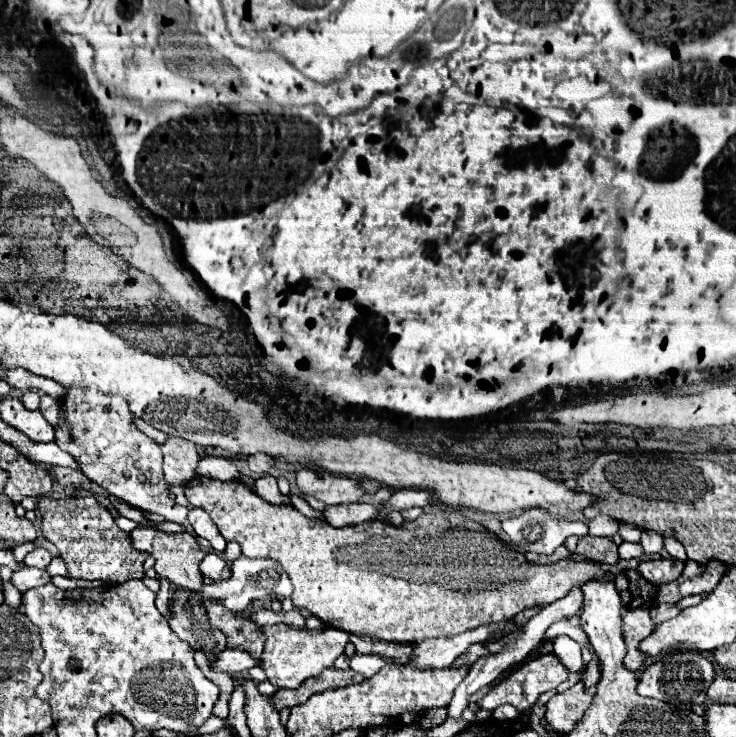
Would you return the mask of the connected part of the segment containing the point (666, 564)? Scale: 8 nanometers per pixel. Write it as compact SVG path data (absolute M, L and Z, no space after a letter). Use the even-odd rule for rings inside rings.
M642 559L638 573L654 585L664 585L676 581L684 569L684 563L678 559Z

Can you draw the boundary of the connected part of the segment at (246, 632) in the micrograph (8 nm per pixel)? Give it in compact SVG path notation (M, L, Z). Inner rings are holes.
M206 605L210 625L218 631L222 631L228 639L228 649L242 649L250 653L258 665L262 663L262 645L264 637L260 637L260 629L246 617L240 617L236 613L228 613L222 605Z

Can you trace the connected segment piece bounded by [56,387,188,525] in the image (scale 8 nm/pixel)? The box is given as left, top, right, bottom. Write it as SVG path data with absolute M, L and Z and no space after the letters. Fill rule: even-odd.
M66 387L66 389L68 389L68 397L60 397L60 405L64 405L64 413L68 413L68 425L64 425L64 429L56 429L58 447L68 451L72 457L76 457L82 473L94 483L98 483L102 489L106 489L110 495L122 499L130 507L158 513L166 521L184 525L188 511L186 507L176 505L174 499L170 499L168 485L162 475L160 449L148 435L144 435L132 425L132 413L128 411L126 401L120 397L108 397L104 393L96 393L96 389L80 389L80 387Z

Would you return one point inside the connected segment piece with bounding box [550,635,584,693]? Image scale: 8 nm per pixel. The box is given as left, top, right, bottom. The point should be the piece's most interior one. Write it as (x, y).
(567, 650)

